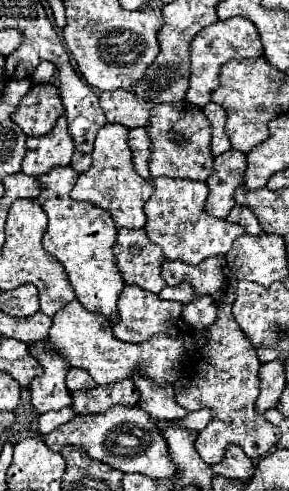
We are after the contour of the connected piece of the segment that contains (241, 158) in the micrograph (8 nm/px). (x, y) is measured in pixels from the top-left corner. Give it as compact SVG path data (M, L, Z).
M237 149L221 153L213 163L215 173L207 179L209 199L205 209L213 217L225 217L233 209L233 193L243 185L247 155Z

